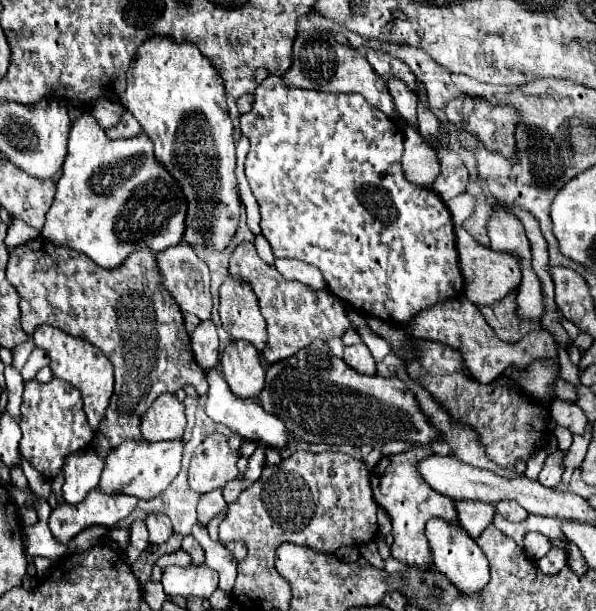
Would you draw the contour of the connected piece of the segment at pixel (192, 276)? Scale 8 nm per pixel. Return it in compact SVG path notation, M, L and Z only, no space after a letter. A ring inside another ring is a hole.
M179 242L163 252L157 254L159 268L163 272L163 284L169 288L171 296L179 302L183 312L195 314L199 320L211 318L211 292L209 292L209 268L207 264L195 254L193 246L187 242Z

